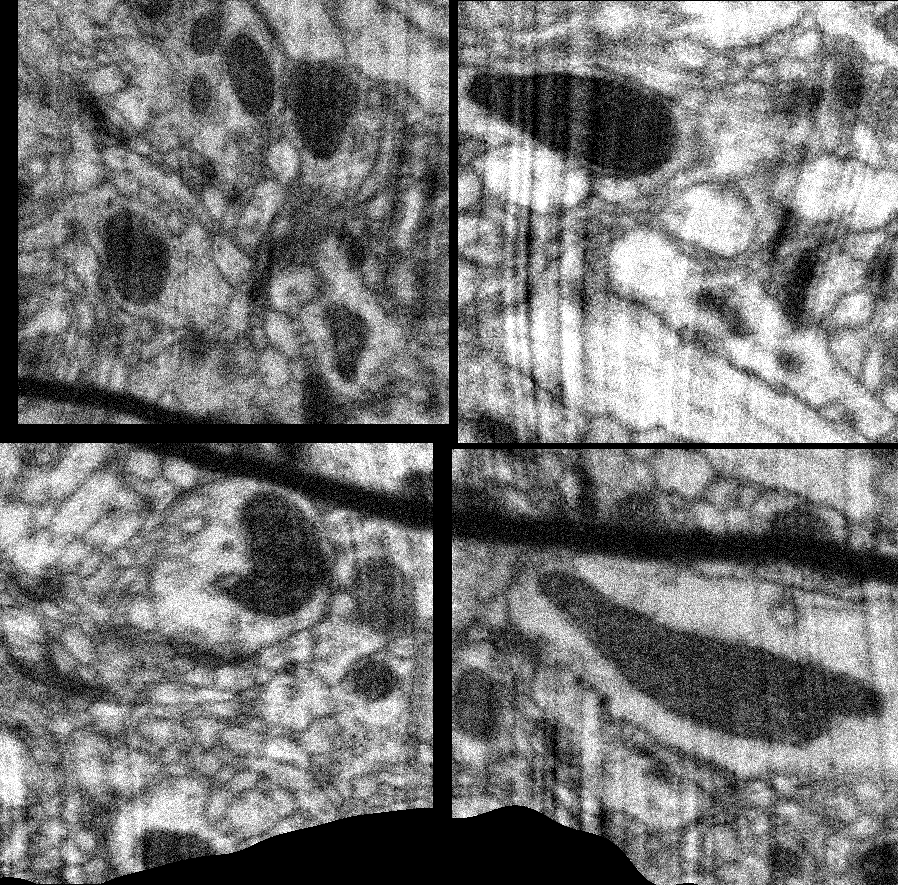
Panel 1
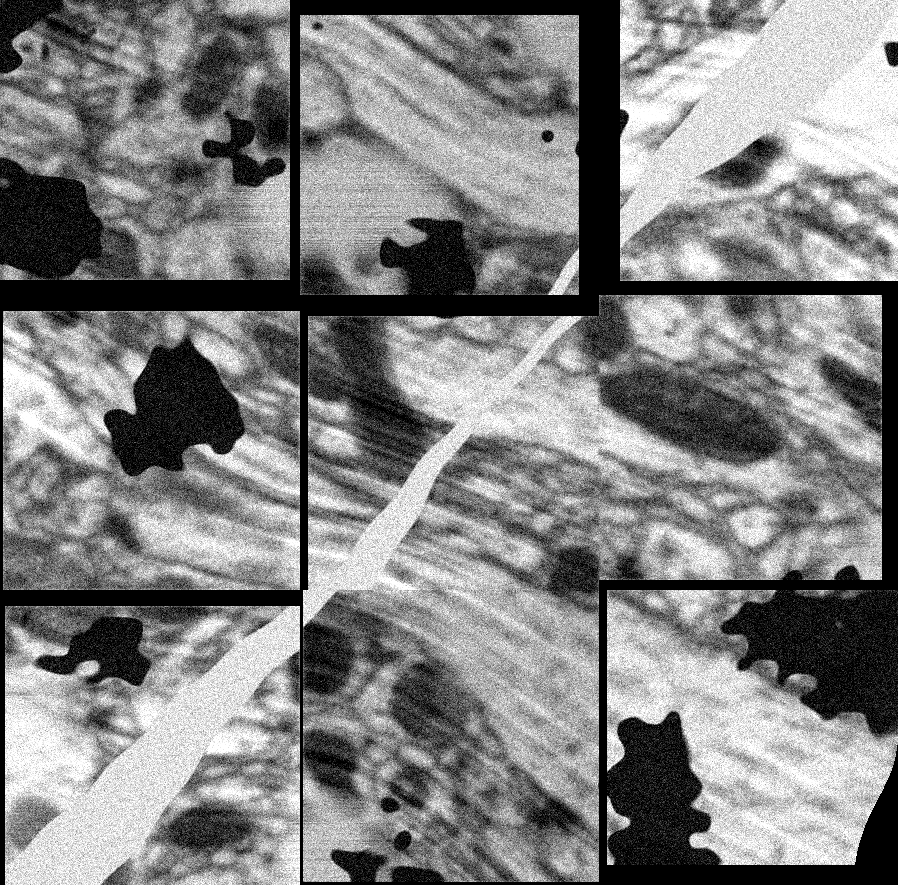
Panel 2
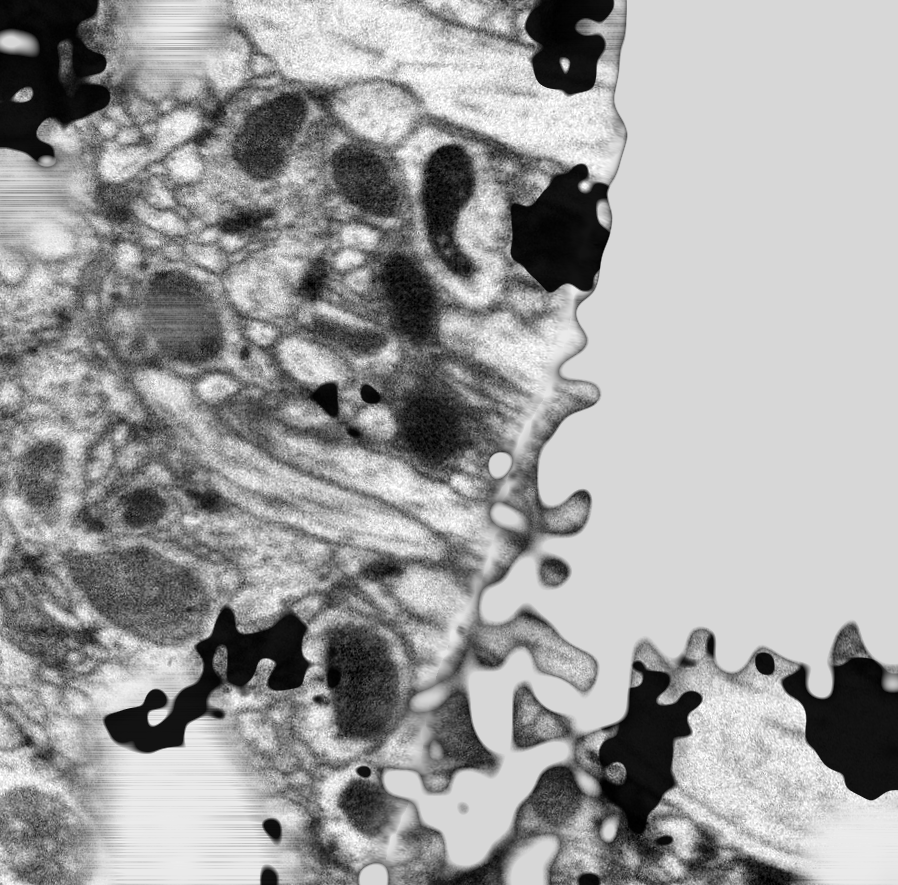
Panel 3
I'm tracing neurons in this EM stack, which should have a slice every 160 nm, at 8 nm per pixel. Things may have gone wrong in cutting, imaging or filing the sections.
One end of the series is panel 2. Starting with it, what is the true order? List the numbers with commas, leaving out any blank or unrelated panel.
2, 3, 1

